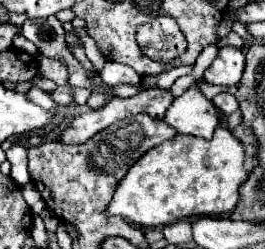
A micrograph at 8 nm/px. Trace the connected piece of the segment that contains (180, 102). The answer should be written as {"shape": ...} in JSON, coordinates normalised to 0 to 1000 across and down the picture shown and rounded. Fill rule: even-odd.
{"shape":[[[740,341],[649,406],[619,486],[687,542],[740,542],[762,558],[792,558],[830,502],[815,430],[740,357]]]}

